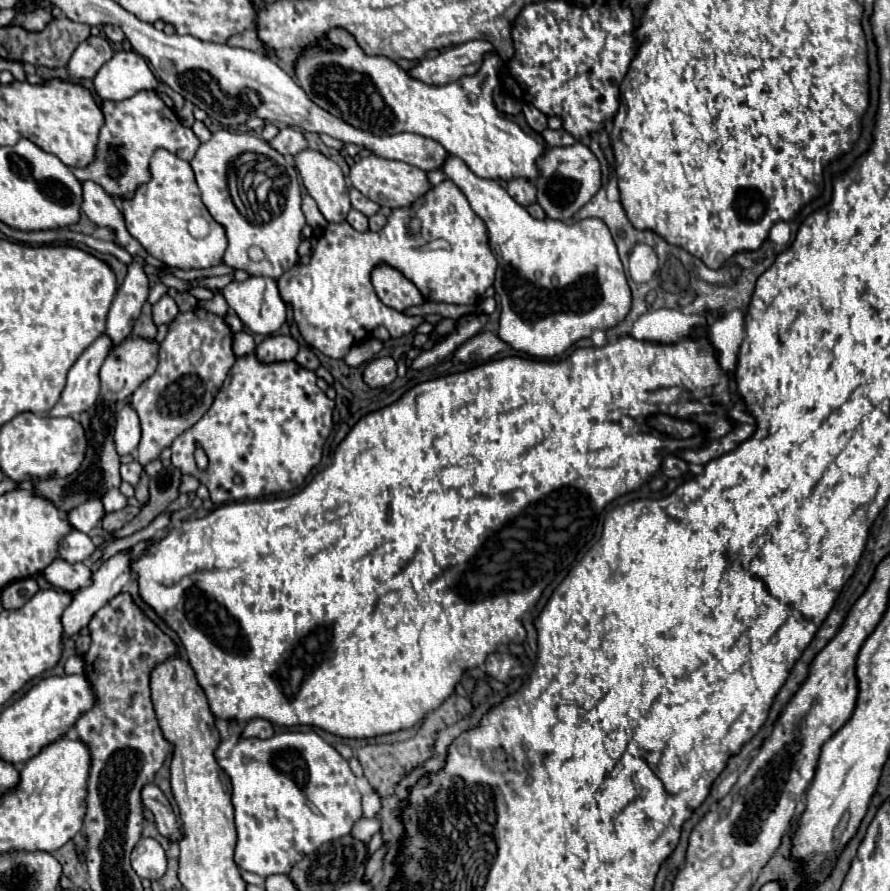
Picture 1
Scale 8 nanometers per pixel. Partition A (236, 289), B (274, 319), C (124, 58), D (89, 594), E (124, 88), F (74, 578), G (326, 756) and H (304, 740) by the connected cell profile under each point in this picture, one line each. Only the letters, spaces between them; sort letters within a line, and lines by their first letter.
A B
C E
D
F
G H

